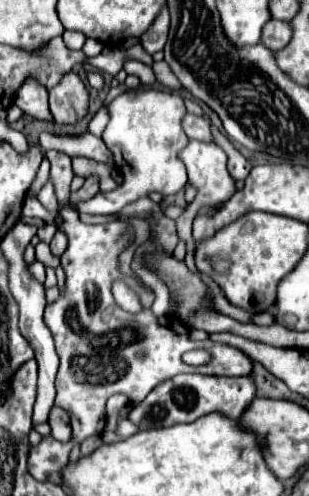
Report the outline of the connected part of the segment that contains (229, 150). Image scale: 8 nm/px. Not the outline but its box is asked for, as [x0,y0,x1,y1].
[210,124,250,180]

